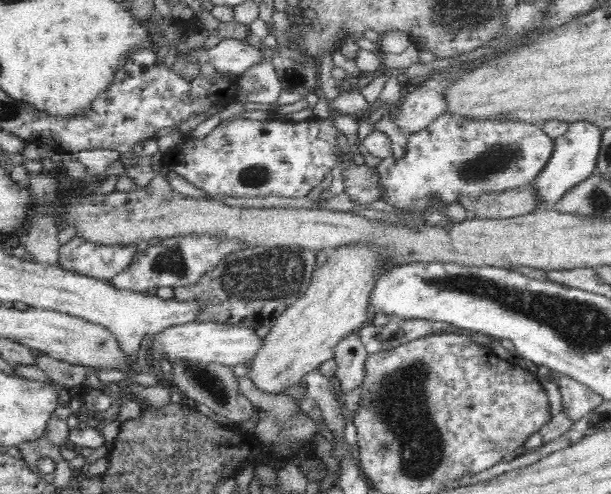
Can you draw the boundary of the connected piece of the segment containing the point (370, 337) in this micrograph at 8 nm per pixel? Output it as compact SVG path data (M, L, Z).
M394 316L390 324L385 327L376 327L374 324L366 324L359 332L361 341L364 343L366 352L372 354L381 350L396 348L399 344L411 340L444 333L452 324L438 322L423 318L403 319Z

